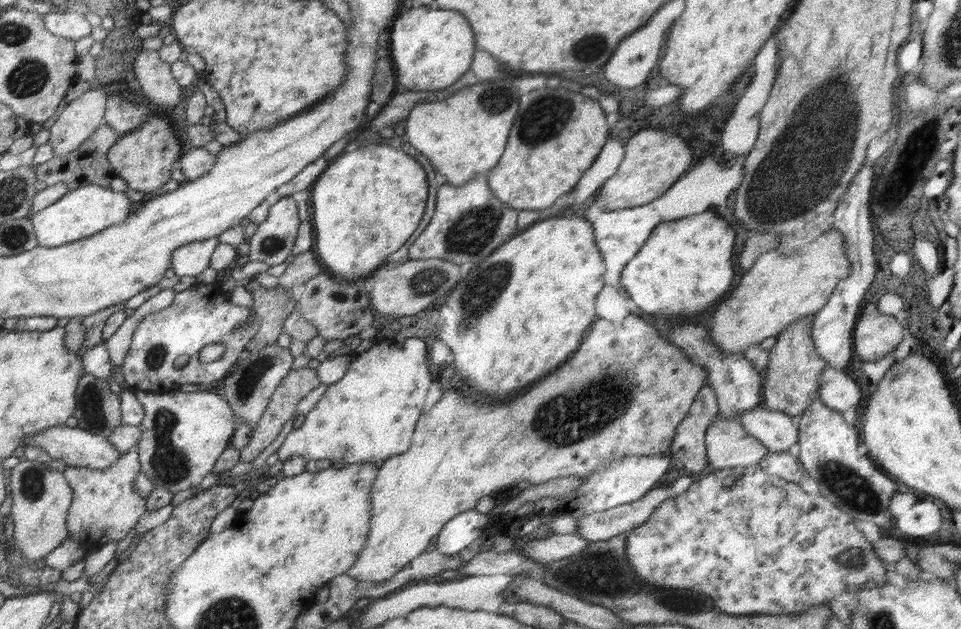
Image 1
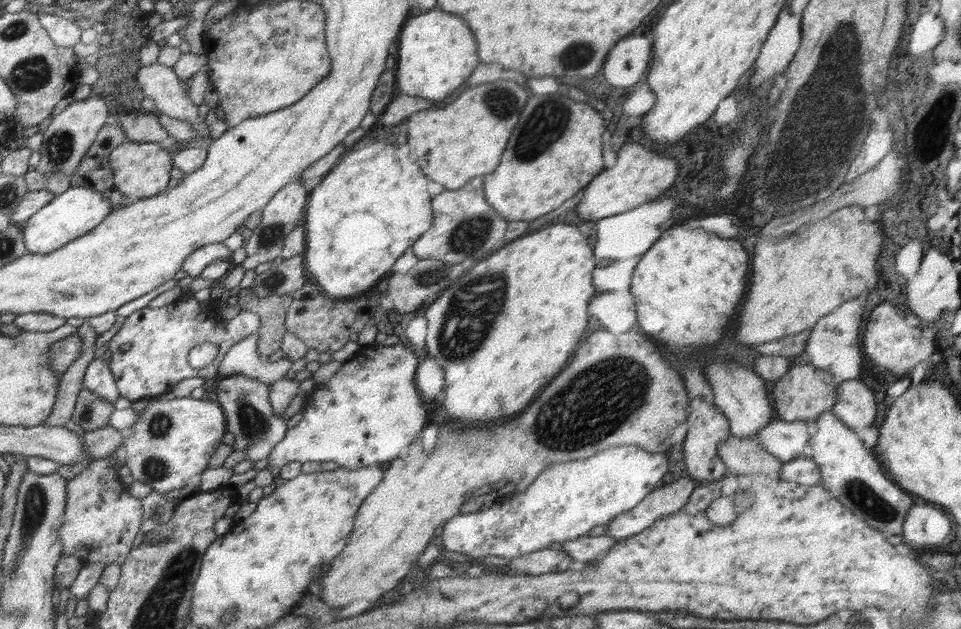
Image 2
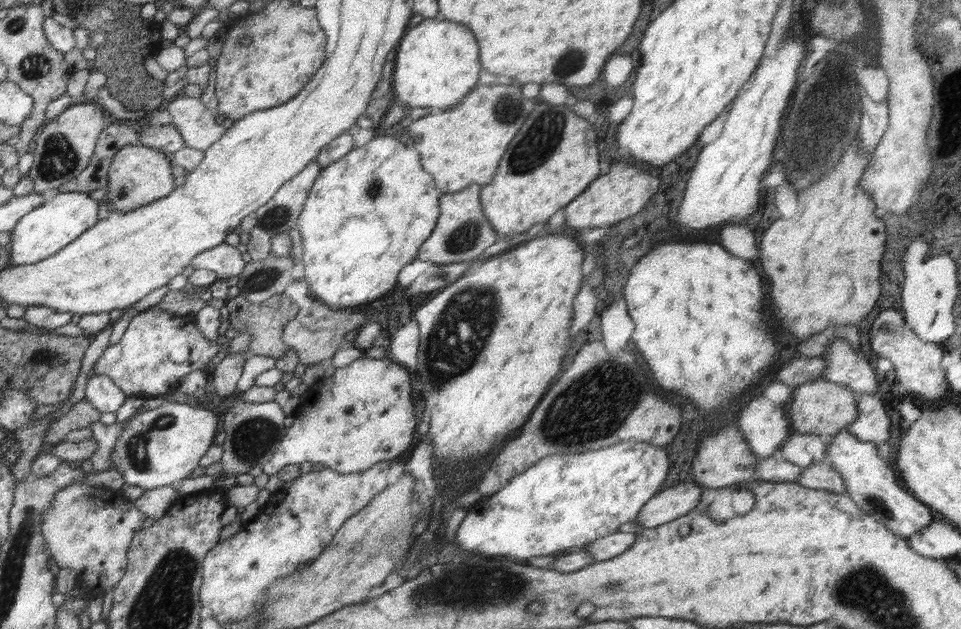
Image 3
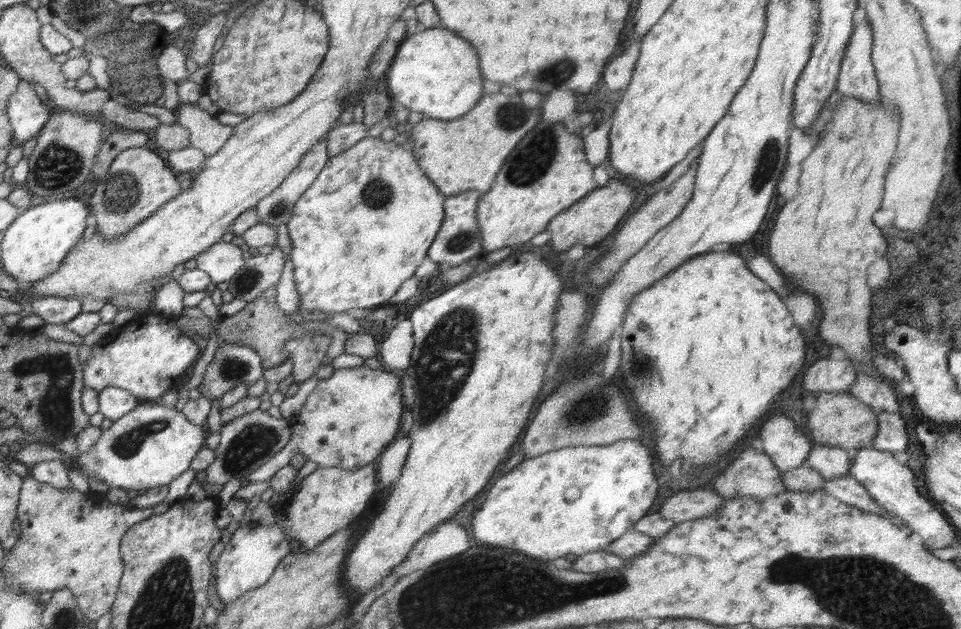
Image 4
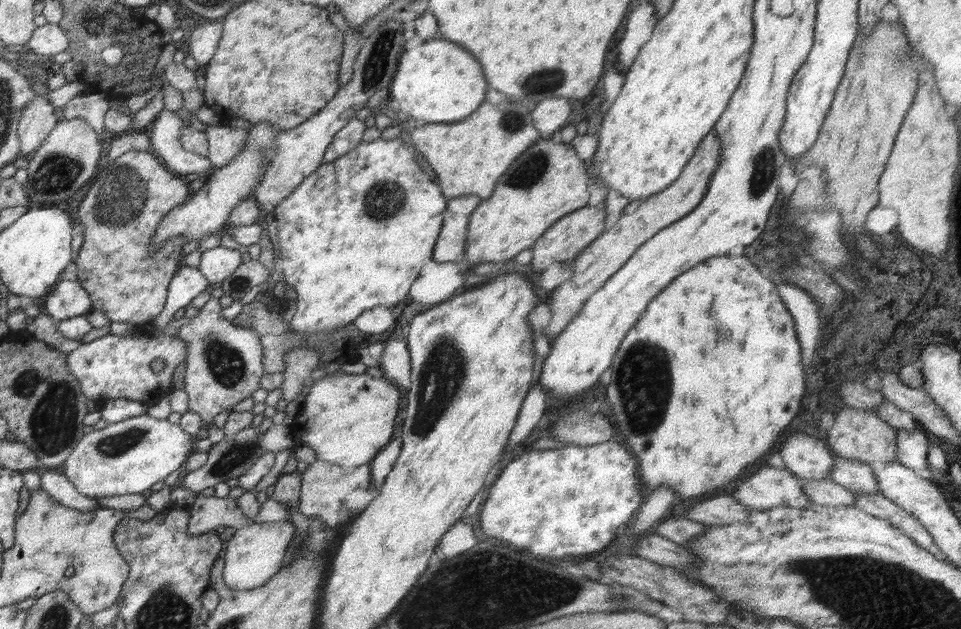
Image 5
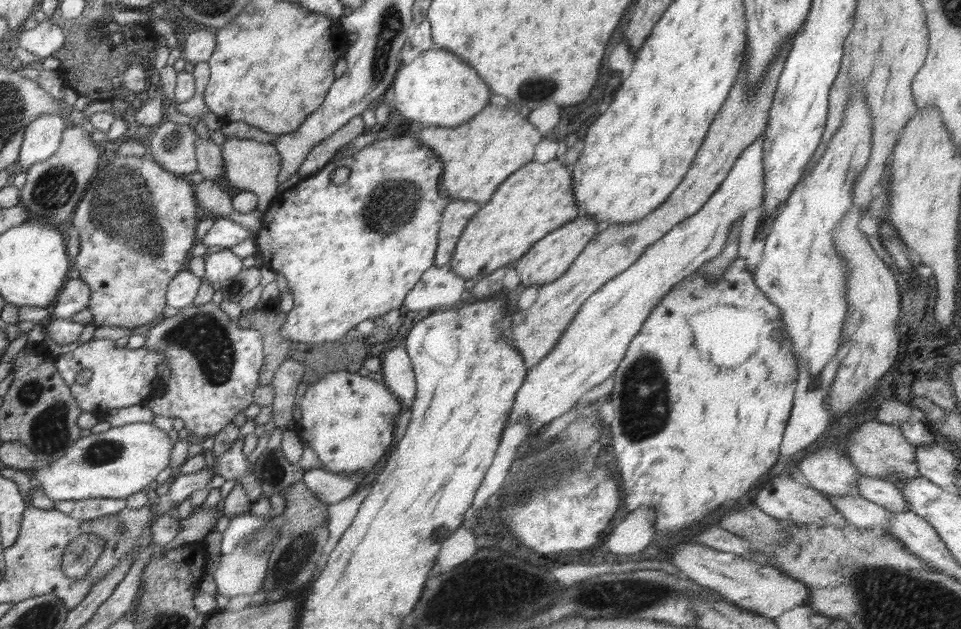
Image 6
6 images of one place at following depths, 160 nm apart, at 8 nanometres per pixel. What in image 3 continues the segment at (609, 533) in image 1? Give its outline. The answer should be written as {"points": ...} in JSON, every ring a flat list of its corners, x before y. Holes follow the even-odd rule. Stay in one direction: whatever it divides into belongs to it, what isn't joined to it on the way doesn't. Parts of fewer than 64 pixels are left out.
{"points":[[680,483,663,493,655,494,635,520,644,529,667,524,688,514,701,499,704,488,696,483]]}

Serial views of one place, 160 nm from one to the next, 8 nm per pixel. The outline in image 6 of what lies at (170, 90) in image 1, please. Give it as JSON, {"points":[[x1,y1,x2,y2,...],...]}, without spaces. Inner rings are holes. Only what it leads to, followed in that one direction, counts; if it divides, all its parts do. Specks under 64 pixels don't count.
{"points":[[226,137,224,143,220,146,223,150,223,159,224,159,224,170,225,170,225,178,230,182,232,186,236,186,236,188,239,188,242,191,252,191,255,192,258,195,259,201,257,210,260,211,260,214,262,214,261,222,263,219,263,215,267,212,267,210,270,207,271,201,274,200,276,196,278,196,278,191,276,190,277,186,279,185,279,180,276,179,278,176,278,173,280,172,281,167,281,161,280,161,280,155,278,154,278,151,276,150,276,147,270,143,265,142,258,142,256,139,249,139,249,138,240,138,240,137]]}

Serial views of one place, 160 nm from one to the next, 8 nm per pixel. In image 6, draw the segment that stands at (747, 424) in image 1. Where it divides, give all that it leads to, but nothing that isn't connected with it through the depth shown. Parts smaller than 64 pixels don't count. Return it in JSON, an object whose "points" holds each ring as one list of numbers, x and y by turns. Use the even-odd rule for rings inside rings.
{"points":[[868,475,861,477,856,484,856,494,887,508,892,513,909,510,904,495,900,492,897,484,885,482,880,478,870,478,871,476]]}

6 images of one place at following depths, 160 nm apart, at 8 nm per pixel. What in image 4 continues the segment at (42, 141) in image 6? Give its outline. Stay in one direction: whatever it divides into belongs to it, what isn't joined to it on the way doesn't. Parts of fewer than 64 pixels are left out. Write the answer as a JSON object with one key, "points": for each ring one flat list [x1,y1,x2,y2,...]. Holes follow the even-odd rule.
{"points":[[19,82,18,89,7,102,6,117,14,132,15,143,38,136,47,125,55,110,42,103,30,83]]}

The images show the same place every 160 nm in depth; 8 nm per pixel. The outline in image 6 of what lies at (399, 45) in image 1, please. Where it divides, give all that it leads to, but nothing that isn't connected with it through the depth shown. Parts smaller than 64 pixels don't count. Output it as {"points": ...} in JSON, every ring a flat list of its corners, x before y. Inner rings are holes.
{"points":[[426,50,410,63,401,64,391,87,394,90,394,109,405,118,416,120,416,124,456,128,470,122,490,105,488,84,480,80,476,70,470,68,464,59,460,60,446,50]]}

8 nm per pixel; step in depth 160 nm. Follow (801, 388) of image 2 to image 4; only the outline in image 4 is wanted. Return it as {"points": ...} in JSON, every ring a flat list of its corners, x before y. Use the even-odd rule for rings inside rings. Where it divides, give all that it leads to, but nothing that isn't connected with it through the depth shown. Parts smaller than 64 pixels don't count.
{"points":[[818,393,814,409,805,414,804,431,815,443,842,447,850,452,860,447,870,447,877,431,875,411,850,393]]}

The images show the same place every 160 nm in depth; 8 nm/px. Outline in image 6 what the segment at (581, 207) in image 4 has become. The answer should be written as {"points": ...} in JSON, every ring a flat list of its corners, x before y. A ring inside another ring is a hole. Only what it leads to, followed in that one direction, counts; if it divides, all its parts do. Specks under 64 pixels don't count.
{"points":[[579,215,574,221,567,222,559,229,553,230,542,240,535,242,531,250,528,250,524,257,518,260,518,274,520,276,520,285,526,288,529,286,542,286,562,277,564,273,574,264,576,257,583,253,584,248,601,231,601,226,597,224,595,218]]}

